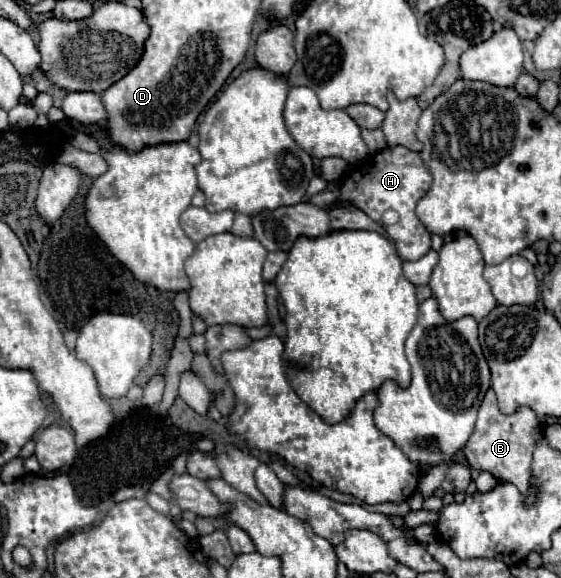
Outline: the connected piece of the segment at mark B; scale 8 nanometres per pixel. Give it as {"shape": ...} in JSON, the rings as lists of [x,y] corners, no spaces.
{"shape":[[[488,390],[482,406],[478,408],[478,420],[470,440],[464,446],[464,454],[472,468],[488,470],[494,478],[512,482],[518,486],[520,492],[526,492],[530,482],[532,450],[536,446],[538,436],[542,436],[542,426],[538,424],[536,414],[530,408],[518,408],[512,414],[504,414],[496,406],[494,390]]]}

